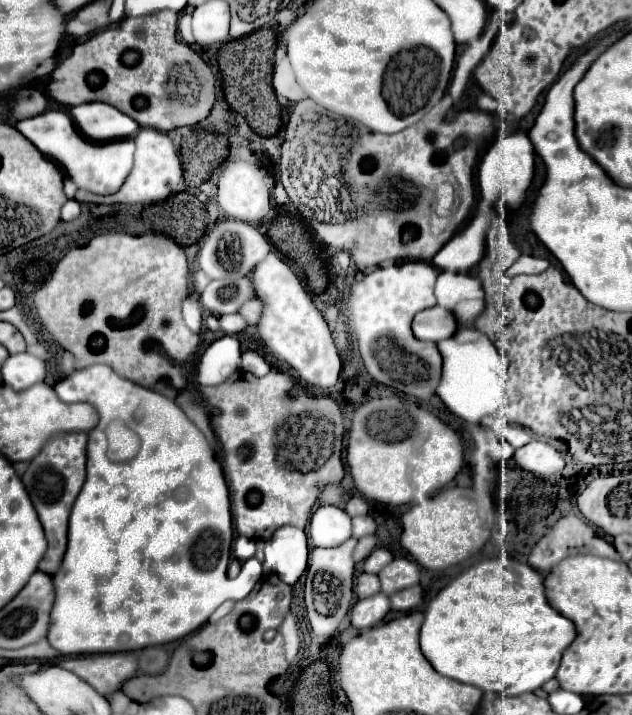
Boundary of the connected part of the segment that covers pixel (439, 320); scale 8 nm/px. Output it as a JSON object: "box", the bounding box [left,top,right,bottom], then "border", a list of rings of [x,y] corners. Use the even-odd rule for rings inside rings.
{"box":[412,305,458,343],"border":[[[438,305],[420,311],[412,323],[412,331],[414,331],[416,339],[434,341],[434,343],[452,337],[456,333],[456,329],[458,329],[458,323],[456,323],[454,315],[448,309],[438,307]]]}

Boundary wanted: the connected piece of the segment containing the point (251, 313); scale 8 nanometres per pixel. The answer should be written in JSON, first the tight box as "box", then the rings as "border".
{"box":[240,301,260,325],"border":[[[248,301],[248,303],[240,309],[240,315],[242,315],[250,325],[256,325],[258,319],[260,319],[260,303],[258,303],[258,301]]]}

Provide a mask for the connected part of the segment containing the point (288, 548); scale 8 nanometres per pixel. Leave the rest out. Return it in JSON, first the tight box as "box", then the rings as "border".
{"box":[264,525,308,585],"border":[[[284,525],[264,545],[264,571],[276,573],[284,583],[294,585],[308,567],[308,539],[298,527]]]}

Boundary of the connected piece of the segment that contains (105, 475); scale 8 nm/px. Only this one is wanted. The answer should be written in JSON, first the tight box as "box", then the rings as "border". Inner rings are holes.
{"box":[48,365,232,655],"border":[[[92,365],[88,369],[80,369],[74,375],[66,377],[64,381],[60,381],[56,387],[56,393],[62,401],[66,403],[90,403],[92,407],[96,407],[98,415],[100,415],[100,423],[94,431],[88,433],[88,461],[86,461],[86,483],[72,507],[70,513],[70,527],[68,527],[68,549],[62,561],[60,571],[54,575],[54,585],[56,585],[56,601],[52,607],[52,617],[50,617],[50,631],[48,631],[48,643],[64,653],[64,655],[92,655],[92,653],[118,653],[118,651],[136,651],[136,649],[144,649],[144,647],[152,647],[152,645],[162,645],[162,643],[172,643],[178,639],[184,639],[186,635],[194,633],[198,627],[202,627],[208,617],[220,607],[220,563],[228,563],[230,555],[228,555],[228,535],[232,535],[232,515],[228,515],[228,523],[224,523],[224,511],[228,511],[228,507],[220,507],[220,503],[230,503],[230,493],[228,487],[224,487],[226,479],[224,475],[220,475],[222,465],[214,459],[214,451],[210,449],[206,437],[202,435],[202,431],[182,413],[182,409],[168,397],[154,393],[146,387],[134,385],[128,379],[120,379],[108,365]],[[112,419],[120,419],[124,421],[132,431],[136,431],[142,439],[142,447],[140,453],[126,463],[112,463],[106,457],[106,441],[104,441],[104,425],[108,425]],[[204,531],[216,531],[220,535],[218,547],[224,547],[224,551],[220,551],[220,563],[214,565],[214,569],[200,569],[194,563],[194,545],[196,541],[202,537]]]}

